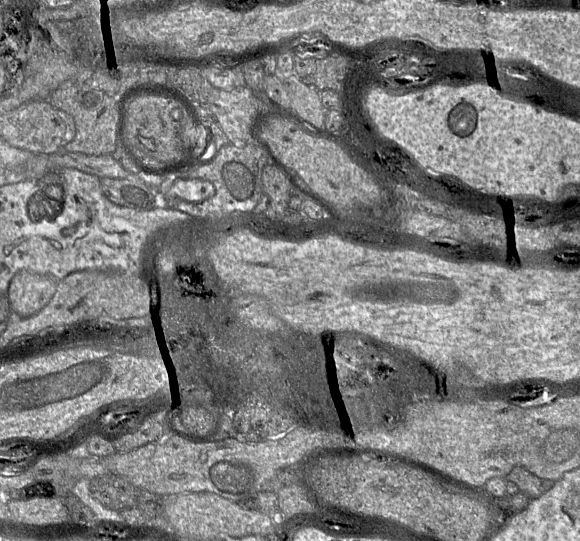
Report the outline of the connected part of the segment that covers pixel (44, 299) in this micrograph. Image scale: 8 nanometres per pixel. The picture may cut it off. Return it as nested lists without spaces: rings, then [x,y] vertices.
[[[27,270],[17,272],[8,287],[8,299],[13,312],[30,317],[44,308],[54,296],[57,283],[52,276]]]

